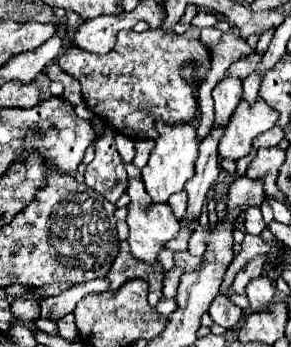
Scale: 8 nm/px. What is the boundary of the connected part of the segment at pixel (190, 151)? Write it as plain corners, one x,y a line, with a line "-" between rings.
197,113
197,117
189,123
169,125
163,121
155,121
155,129
159,131
159,137
155,139
155,147
151,151
149,163
141,169
141,179
145,183
145,189
155,203
167,203
167,199
173,193
183,191
183,185
195,175
195,155
199,147
199,139
197,139
199,121
201,121
201,113

